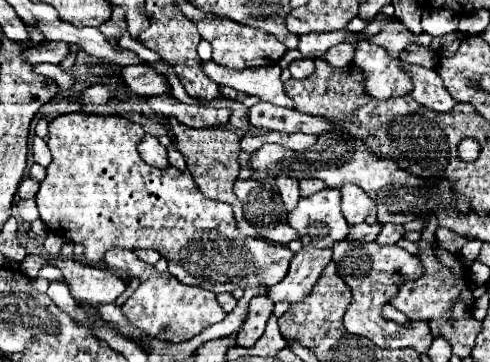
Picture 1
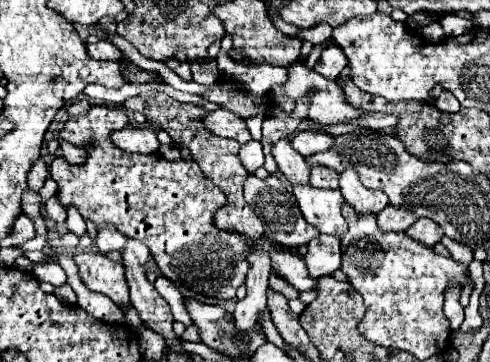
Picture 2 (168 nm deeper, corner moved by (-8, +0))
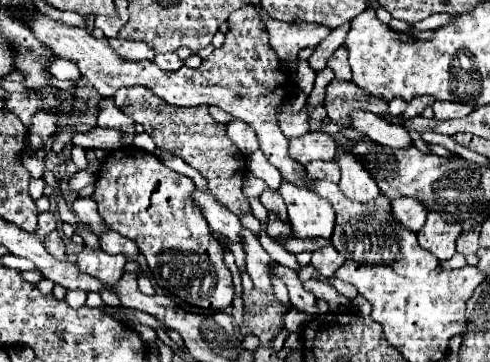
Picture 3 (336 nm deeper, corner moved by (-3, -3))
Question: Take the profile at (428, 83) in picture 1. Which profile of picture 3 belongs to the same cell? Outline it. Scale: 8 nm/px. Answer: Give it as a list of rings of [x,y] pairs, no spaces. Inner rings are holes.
[[[451,101],[433,103],[435,119],[461,119],[461,117],[467,117],[467,113],[471,113],[471,111],[473,111],[473,107],[463,105],[463,103],[451,103]]]

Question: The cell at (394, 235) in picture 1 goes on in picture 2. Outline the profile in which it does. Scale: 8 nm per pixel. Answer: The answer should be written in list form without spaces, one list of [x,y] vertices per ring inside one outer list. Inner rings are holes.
[[[418,218],[418,222],[408,230],[408,234],[426,246],[434,246],[442,240],[444,230],[440,230],[440,226],[436,226],[436,222],[432,222],[428,218]]]

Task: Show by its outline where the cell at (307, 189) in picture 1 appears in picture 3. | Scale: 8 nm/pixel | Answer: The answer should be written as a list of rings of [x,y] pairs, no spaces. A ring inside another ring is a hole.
[[[311,161],[305,165],[309,181],[339,183],[339,167],[335,161]]]

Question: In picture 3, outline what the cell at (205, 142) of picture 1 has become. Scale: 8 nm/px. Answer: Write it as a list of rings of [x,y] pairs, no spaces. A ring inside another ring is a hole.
[[[127,87],[119,89],[115,93],[115,105],[131,117],[135,123],[141,123],[145,127],[145,133],[149,133],[159,149],[165,149],[169,153],[179,155],[185,159],[191,167],[195,167],[209,183],[209,189],[213,197],[225,205],[231,213],[243,215],[251,213],[249,201],[243,197],[241,183],[243,183],[243,161],[239,159],[239,151],[235,149],[233,141],[225,135],[225,125],[217,123],[209,111],[207,105],[199,107],[171,107],[163,99],[155,97],[149,89],[143,87]]]

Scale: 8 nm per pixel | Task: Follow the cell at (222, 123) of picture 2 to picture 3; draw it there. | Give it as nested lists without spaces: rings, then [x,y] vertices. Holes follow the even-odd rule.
[[[235,119],[235,121],[227,123],[225,127],[227,127],[227,137],[239,147],[241,153],[251,155],[259,149],[259,143],[255,141],[255,131],[247,123]]]

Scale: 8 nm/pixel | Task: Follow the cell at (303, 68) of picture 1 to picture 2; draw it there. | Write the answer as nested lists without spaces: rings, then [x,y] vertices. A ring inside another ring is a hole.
[[[330,44],[330,46],[322,52],[322,56],[320,56],[320,60],[316,62],[314,70],[316,70],[318,74],[322,74],[324,78],[328,78],[328,80],[338,80],[338,76],[340,76],[340,72],[344,70],[346,64],[348,64],[348,62],[346,62],[346,58],[344,58],[344,52],[342,52],[336,44]]]

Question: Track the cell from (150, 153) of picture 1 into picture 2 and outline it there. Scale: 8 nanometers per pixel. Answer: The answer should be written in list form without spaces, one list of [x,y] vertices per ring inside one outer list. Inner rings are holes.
[[[128,124],[122,130],[110,134],[112,142],[124,152],[138,152],[138,154],[152,154],[158,152],[160,142],[156,132],[150,128],[138,128],[138,124]]]

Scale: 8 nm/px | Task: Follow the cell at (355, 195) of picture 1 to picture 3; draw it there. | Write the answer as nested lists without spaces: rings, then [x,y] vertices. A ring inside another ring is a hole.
[[[337,147],[337,165],[341,169],[341,181],[339,181],[339,189],[343,191],[345,197],[365,203],[365,201],[375,201],[379,197],[379,187],[375,185],[375,181],[371,181],[371,175],[363,169],[363,165],[359,165],[359,161],[355,161],[355,157],[351,157],[351,153],[347,153],[345,147]]]

